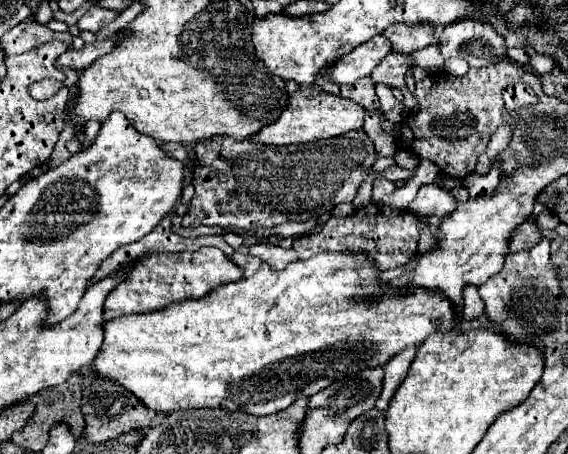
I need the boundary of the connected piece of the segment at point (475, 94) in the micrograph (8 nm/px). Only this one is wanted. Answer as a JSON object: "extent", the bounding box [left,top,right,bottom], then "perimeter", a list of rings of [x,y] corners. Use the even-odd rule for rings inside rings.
{"extent":[398,62,544,178],"perimeter":[[[508,62],[490,64],[484,68],[470,68],[466,76],[450,76],[448,72],[432,72],[416,82],[414,96],[420,104],[420,112],[412,118],[404,118],[400,128],[398,146],[408,152],[416,152],[420,158],[428,158],[438,164],[440,172],[452,178],[466,178],[474,172],[478,156],[486,150],[490,136],[508,120],[502,92],[510,84],[528,84],[538,98],[544,98],[540,80],[534,74],[526,74],[520,66]]]}

